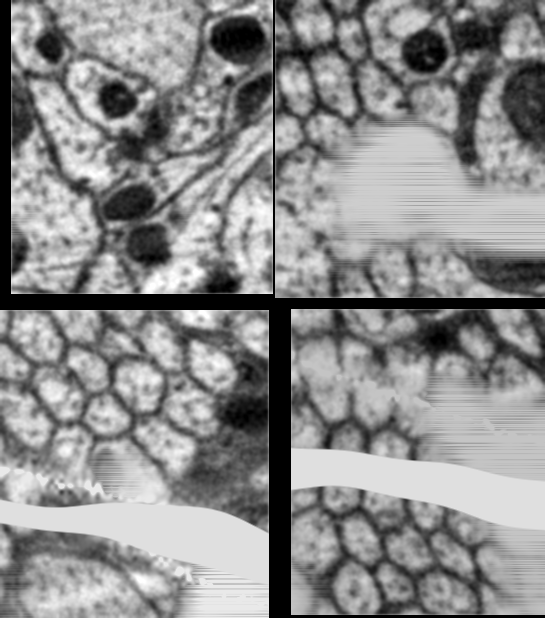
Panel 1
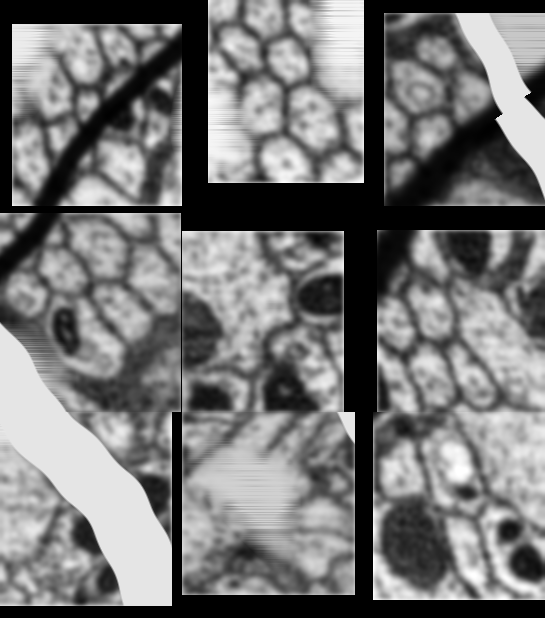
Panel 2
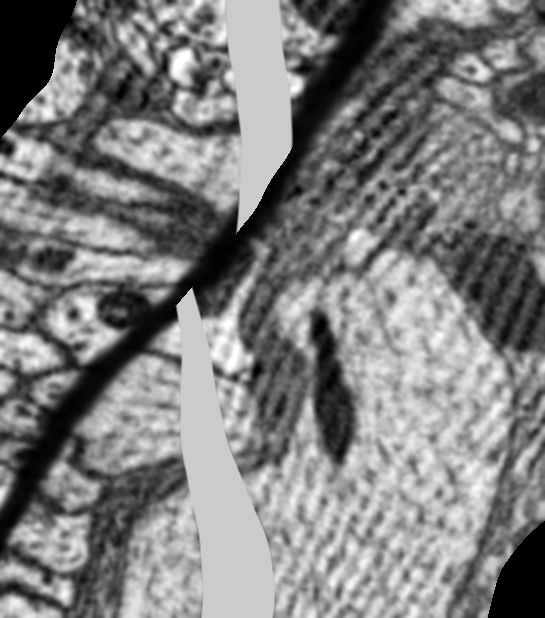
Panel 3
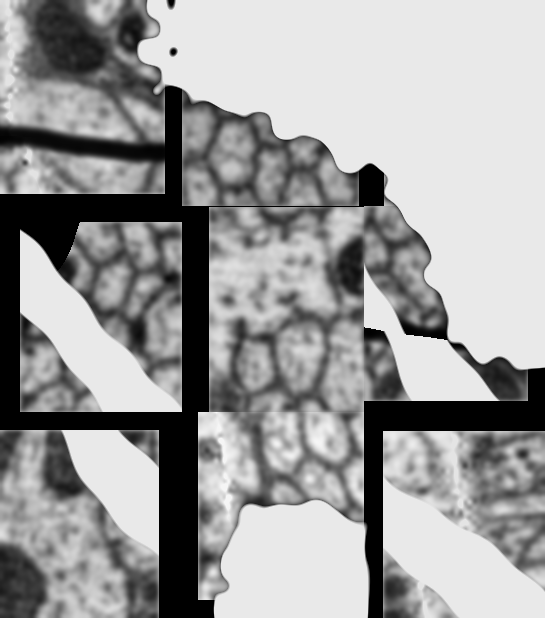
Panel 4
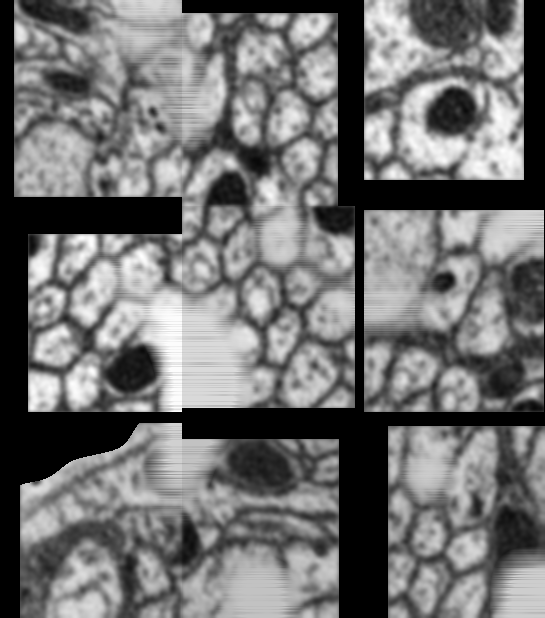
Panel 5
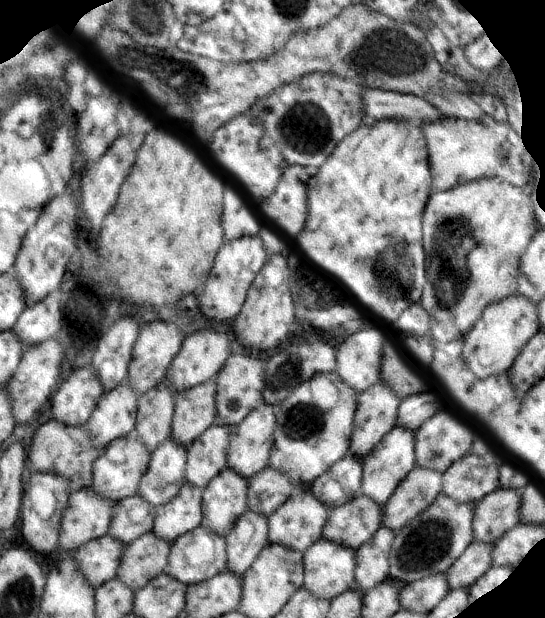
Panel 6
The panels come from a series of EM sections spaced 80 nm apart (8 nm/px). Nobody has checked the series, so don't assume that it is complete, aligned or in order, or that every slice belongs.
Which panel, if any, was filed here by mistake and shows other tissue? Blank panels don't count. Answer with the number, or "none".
3

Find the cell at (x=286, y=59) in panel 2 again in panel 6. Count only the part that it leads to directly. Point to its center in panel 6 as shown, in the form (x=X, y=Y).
(x=147, y=606)

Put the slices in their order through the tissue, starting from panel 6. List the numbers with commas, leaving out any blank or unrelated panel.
6, 5, 4, 1, 2

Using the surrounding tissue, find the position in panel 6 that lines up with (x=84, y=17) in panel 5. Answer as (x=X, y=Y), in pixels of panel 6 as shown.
(x=175, y=63)

